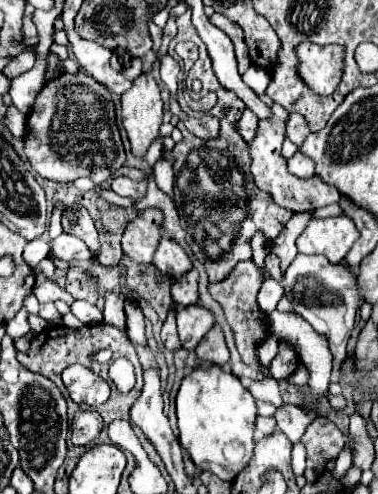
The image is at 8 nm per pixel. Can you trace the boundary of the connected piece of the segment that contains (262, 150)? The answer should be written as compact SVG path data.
M276 103L270 108L272 110L272 118L258 122L256 136L248 144L248 150L250 150L250 156L252 156L250 172L252 172L252 178L254 178L254 184L262 192L268 192L276 204L280 204L282 208L288 208L292 212L314 212L316 208L322 208L322 206L338 202L340 200L340 192L334 186L324 184L316 174L312 178L296 178L294 174L288 172L286 160L284 160L280 150L282 150L282 144L286 135L286 120L289 112Z

